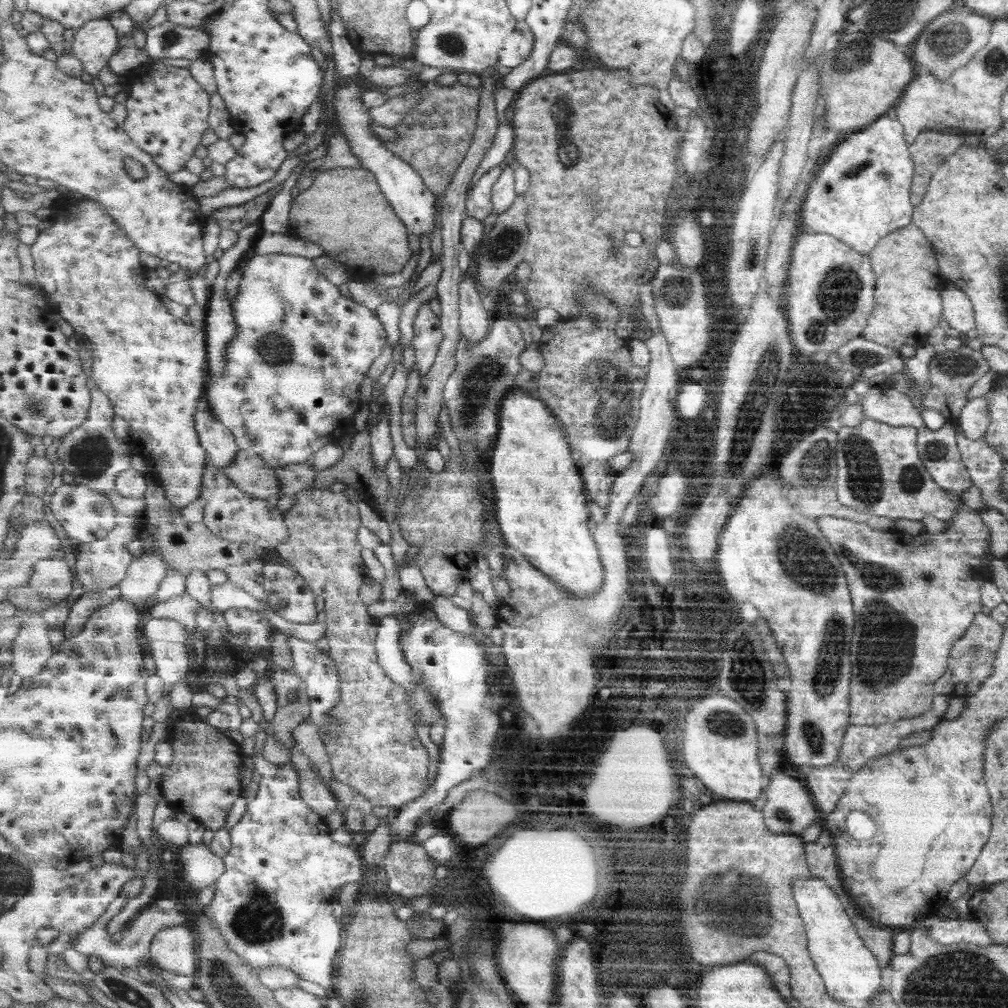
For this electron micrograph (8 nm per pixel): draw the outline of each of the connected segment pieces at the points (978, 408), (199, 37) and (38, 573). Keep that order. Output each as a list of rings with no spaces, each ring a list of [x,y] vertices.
[[[979,396],[968,400],[961,407],[959,416],[954,425],[960,428],[962,435],[969,440],[980,440],[984,436],[989,424],[988,404],[984,399],[986,396]]]
[[[167,21],[147,28],[145,48],[153,58],[203,58],[209,50],[210,32]]]
[[[65,559],[38,560],[27,588],[51,602],[61,603],[73,590],[73,572]]]

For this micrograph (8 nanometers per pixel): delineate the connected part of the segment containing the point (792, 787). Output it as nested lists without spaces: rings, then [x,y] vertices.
[[[785,774],[769,776],[769,788],[765,793],[767,806],[762,806],[766,824],[771,832],[785,832],[800,836],[805,826],[811,826],[817,812],[809,800],[809,794],[797,782],[797,778]]]

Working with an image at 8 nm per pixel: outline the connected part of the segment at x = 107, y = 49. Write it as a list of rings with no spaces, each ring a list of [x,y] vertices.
[[[95,19],[86,22],[76,31],[72,40],[71,52],[83,63],[84,70],[89,76],[97,77],[99,72],[108,66],[110,58],[120,47],[120,35],[109,19]]]

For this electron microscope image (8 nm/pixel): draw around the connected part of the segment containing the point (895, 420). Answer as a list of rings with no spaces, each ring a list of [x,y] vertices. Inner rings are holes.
[[[871,386],[858,403],[865,417],[884,422],[889,426],[912,426],[916,430],[924,426],[920,412],[912,405],[910,398],[893,387],[883,390],[879,386]]]

